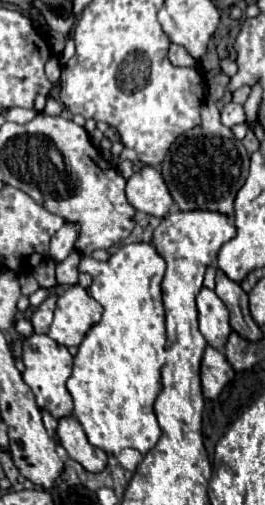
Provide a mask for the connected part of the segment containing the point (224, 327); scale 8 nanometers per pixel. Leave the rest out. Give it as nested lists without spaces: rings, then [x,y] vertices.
[[[201,288],[197,296],[197,308],[199,308],[199,330],[205,336],[207,344],[213,348],[219,348],[223,352],[227,336],[231,334],[229,326],[229,312],[221,298],[209,290]]]

